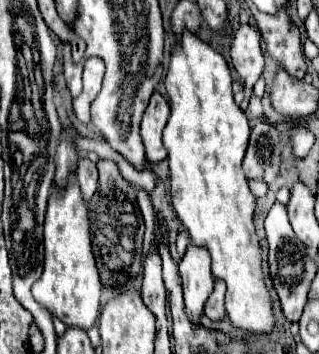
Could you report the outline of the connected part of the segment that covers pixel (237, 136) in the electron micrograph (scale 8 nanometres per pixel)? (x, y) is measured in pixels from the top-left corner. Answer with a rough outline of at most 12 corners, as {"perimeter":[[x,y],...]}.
{"perimeter":[[192,31],[164,79],[170,197],[232,325],[270,331],[250,125]]}

